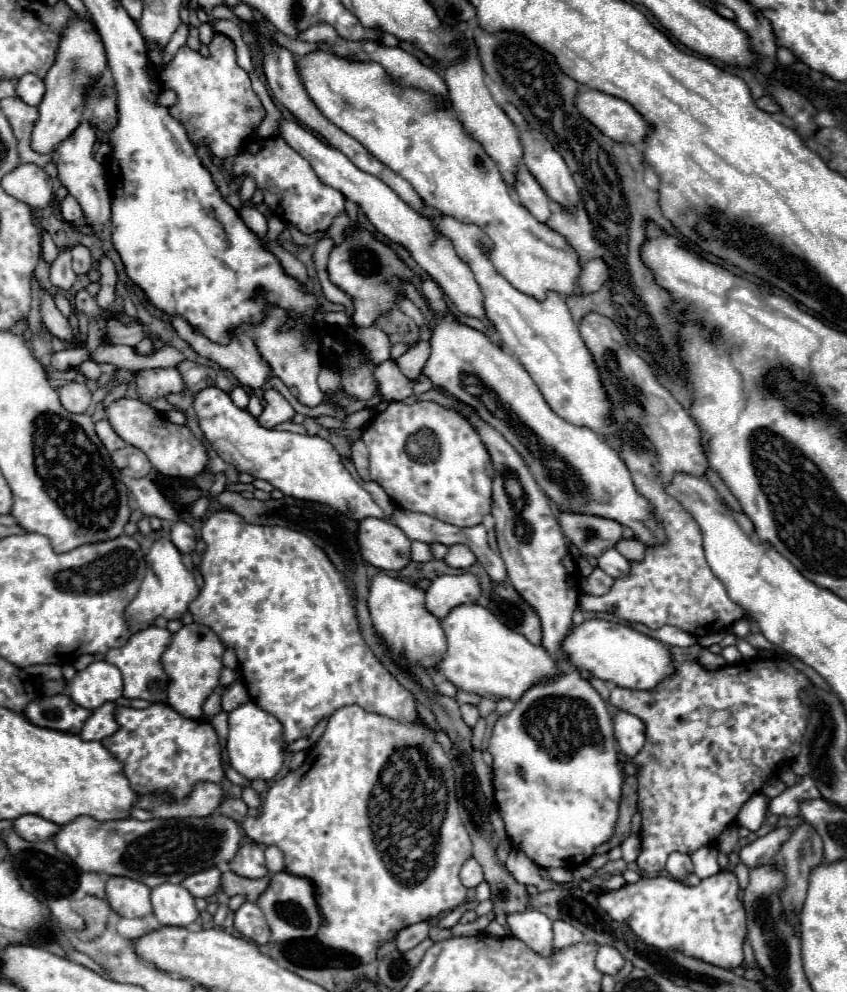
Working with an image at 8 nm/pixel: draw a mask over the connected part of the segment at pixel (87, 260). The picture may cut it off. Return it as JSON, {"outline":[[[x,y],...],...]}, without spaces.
{"outline":[[[73,246],[71,254],[73,254],[73,270],[75,270],[75,274],[87,274],[89,268],[91,268],[91,264],[93,264],[89,248],[85,248],[85,246]]]}

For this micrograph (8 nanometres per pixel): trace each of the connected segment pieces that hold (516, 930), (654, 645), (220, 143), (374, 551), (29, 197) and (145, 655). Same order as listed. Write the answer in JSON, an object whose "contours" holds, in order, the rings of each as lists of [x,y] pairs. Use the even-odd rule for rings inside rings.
{"contours":[[[[527,908],[525,912],[507,914],[507,928],[515,938],[525,942],[531,950],[543,956],[553,954],[551,920],[543,912],[535,908]]],[[[591,618],[573,626],[561,642],[561,650],[567,654],[567,662],[577,670],[587,670],[595,678],[615,682],[621,688],[653,690],[667,674],[673,674],[671,654],[665,644],[649,638],[631,626]]],[[[213,34],[209,56],[181,46],[173,60],[163,66],[159,80],[165,90],[177,94],[177,102],[169,108],[169,114],[183,124],[193,144],[207,146],[217,158],[237,156],[243,142],[257,130],[265,116],[265,108],[253,92],[247,72],[235,62],[235,46],[225,34]]],[[[363,518],[357,524],[361,558],[381,570],[401,570],[411,560],[411,540],[395,524],[381,518]]],[[[19,164],[1,180],[3,190],[35,208],[45,208],[53,200],[51,178],[35,164]]],[[[149,626],[145,630],[135,632],[125,646],[113,648],[105,654],[105,660],[111,662],[121,670],[123,676],[123,696],[125,698],[143,698],[149,702],[165,702],[167,700],[167,684],[169,678],[161,666],[161,654],[167,650],[171,642],[171,632],[167,628],[159,626]]]]}

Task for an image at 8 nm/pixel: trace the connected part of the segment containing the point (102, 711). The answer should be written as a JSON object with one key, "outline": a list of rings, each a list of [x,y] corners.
{"outline":[[[105,702],[97,710],[93,710],[93,714],[87,718],[85,726],[81,728],[79,736],[83,740],[103,740],[103,738],[111,736],[113,732],[117,732],[119,724],[115,722],[115,714],[113,714],[115,708],[114,702]]]}

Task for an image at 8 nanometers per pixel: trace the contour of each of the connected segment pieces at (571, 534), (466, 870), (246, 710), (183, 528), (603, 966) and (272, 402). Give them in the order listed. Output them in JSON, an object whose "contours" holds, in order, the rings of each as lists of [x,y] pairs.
{"contours":[[[[559,512],[557,516],[563,534],[583,556],[599,558],[605,550],[613,548],[623,534],[623,526],[611,518],[579,512]]],[[[473,858],[463,864],[463,868],[461,868],[461,882],[463,882],[465,888],[475,888],[475,886],[479,886],[483,882],[483,870]]],[[[247,702],[233,712],[229,712],[229,738],[227,738],[227,754],[231,766],[249,782],[261,778],[271,780],[281,770],[285,754],[295,750],[307,750],[311,746],[309,738],[299,738],[293,742],[283,742],[283,726],[281,722],[261,710],[255,702]]],[[[183,520],[175,522],[173,528],[171,528],[171,542],[181,552],[191,552],[195,548],[195,532],[193,532],[193,528]]],[[[599,946],[595,964],[597,964],[599,972],[615,976],[625,966],[625,960],[623,960],[623,956],[615,948],[611,948],[611,946]]],[[[267,390],[265,400],[267,400],[267,406],[261,412],[261,416],[257,416],[257,422],[263,428],[275,428],[277,424],[287,422],[287,420],[293,418],[295,410],[291,408],[291,404],[277,390]]]]}

